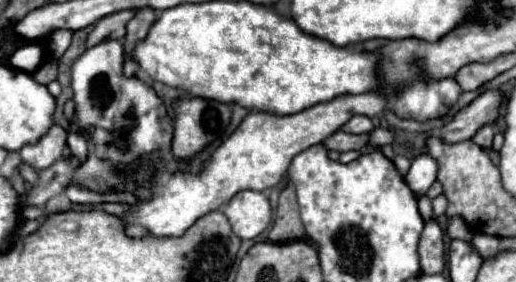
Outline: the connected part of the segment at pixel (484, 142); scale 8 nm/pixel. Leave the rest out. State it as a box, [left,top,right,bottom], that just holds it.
[473,125,495,151]

